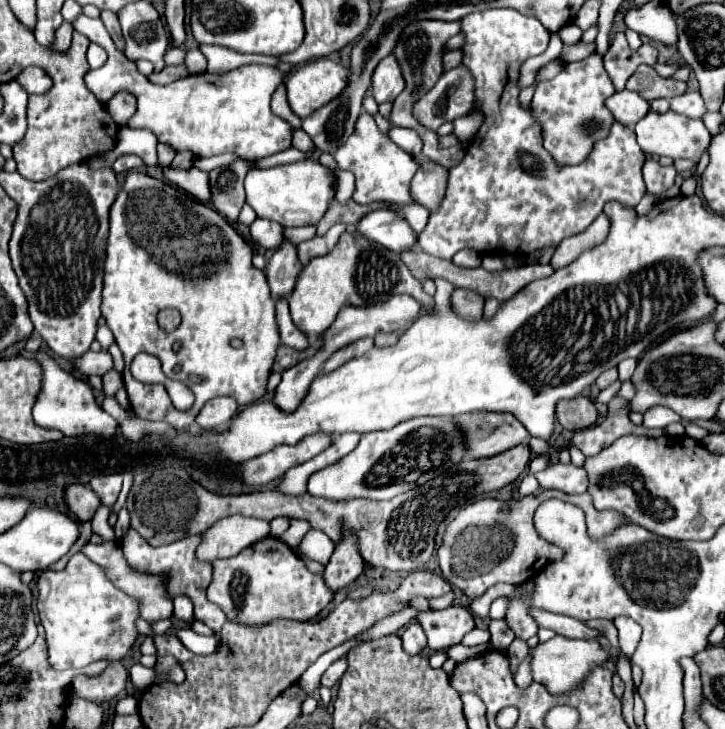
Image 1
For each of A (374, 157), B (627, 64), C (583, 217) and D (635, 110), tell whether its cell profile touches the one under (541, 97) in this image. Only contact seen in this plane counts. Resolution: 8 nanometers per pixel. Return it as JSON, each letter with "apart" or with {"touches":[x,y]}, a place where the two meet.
{"A":"apart","B":{"touches":[608,74]},"C":{"touches":[552,155]},"D":{"touches":[607,106]}}

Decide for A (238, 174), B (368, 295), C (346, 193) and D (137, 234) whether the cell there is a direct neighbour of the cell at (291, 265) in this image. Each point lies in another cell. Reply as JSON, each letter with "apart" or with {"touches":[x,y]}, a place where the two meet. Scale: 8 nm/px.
{"A":"apart","B":{"touches":[295,282]},"C":"apart","D":{"touches":[268,286]}}

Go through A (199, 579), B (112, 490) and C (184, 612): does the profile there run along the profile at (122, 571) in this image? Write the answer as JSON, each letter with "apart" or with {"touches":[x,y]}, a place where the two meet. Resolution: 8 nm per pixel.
{"A":{"touches":[144,572]},"B":"apart","C":{"touches":[172,606]}}

